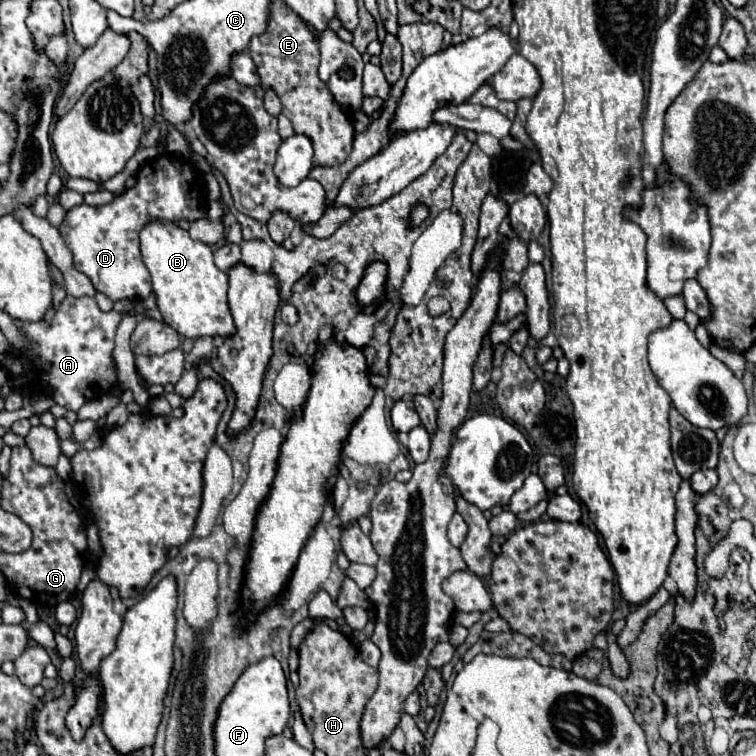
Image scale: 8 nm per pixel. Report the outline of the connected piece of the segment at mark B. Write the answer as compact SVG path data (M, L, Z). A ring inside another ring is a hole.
M149 221L139 231L141 257L151 273L153 293L163 321L183 337L231 337L235 323L227 305L227 273L215 267L209 245L193 241L173 221Z

